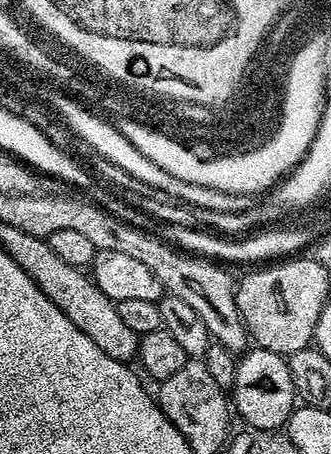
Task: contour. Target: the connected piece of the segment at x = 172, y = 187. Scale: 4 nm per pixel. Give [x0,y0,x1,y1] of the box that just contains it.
[61,106,240,214]

